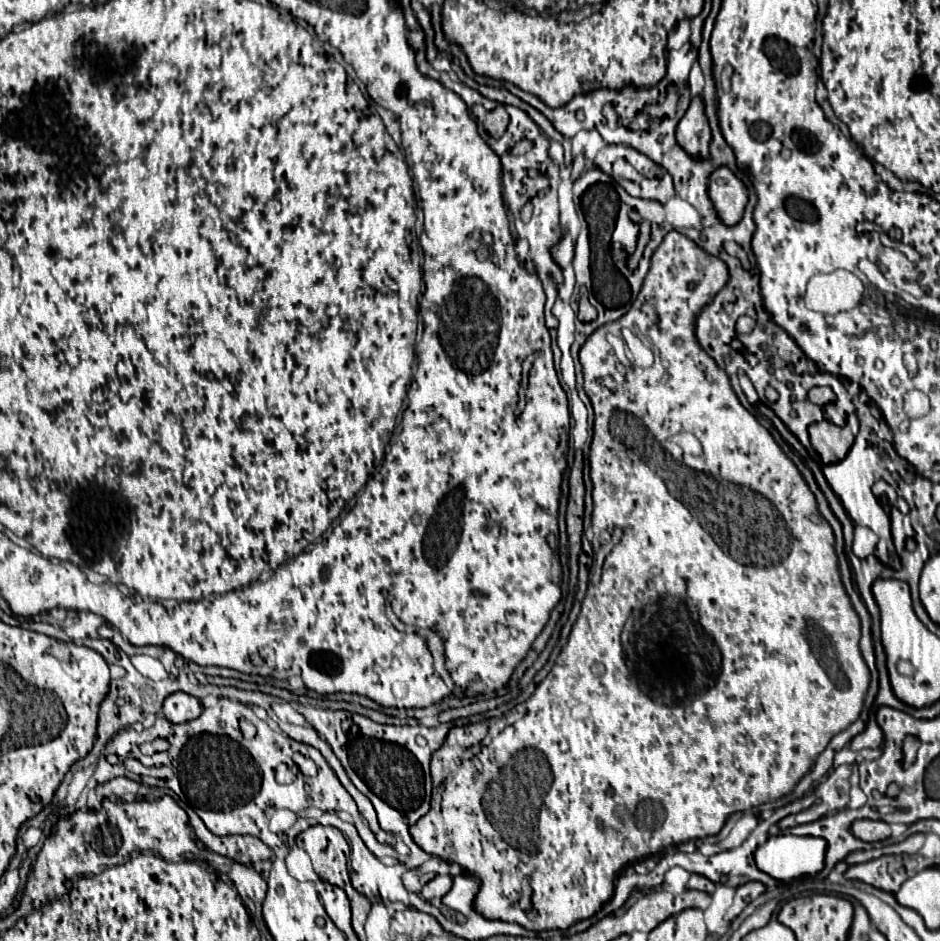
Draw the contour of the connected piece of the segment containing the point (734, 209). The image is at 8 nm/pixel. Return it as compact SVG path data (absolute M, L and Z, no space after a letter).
M720 167L710 175L708 195L724 225L740 223L748 203L748 193L744 183L728 167Z

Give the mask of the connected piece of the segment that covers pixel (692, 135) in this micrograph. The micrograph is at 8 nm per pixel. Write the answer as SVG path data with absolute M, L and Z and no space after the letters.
M694 97L690 101L686 115L680 119L676 127L676 141L690 157L696 157L696 159L708 157L712 133L710 133L710 125L704 115L704 105L700 97Z

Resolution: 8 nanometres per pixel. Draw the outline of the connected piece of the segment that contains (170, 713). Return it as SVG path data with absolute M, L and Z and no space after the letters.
M178 691L178 693L172 693L164 701L162 713L172 723L186 723L186 721L196 719L202 713L202 705L200 705L200 701L196 697Z

